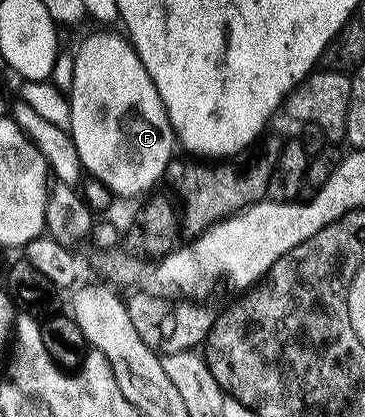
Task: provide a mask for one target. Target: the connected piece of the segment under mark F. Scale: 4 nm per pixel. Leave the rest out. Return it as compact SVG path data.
M92 34L74 54L72 103L72 143L80 157L80 165L93 179L111 190L117 199L147 195L152 185L163 179L168 163L173 161L174 135L166 108L154 88L154 80L146 72L138 52L127 37L116 34Z

